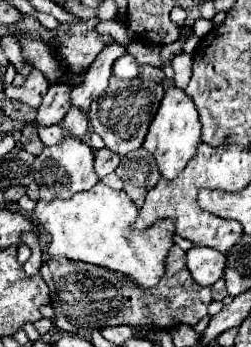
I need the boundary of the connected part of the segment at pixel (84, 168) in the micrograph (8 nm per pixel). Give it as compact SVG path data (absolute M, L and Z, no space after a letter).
M73 135L63 137L61 143L45 147L41 155L33 163L35 167L35 183L39 185L41 199L55 199L55 197L71 197L73 193L91 189L99 179L93 171L93 149L83 143L81 139L75 139Z

